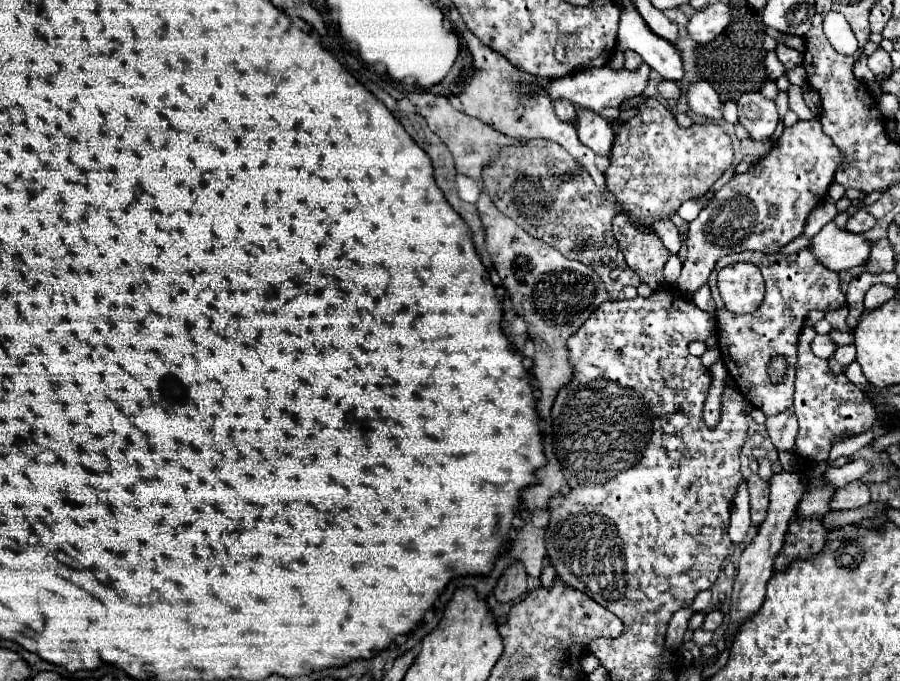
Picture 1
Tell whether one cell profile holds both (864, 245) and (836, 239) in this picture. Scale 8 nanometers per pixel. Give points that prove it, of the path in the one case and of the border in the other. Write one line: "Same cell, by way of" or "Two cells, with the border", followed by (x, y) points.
Same cell, by way of (850, 243)

